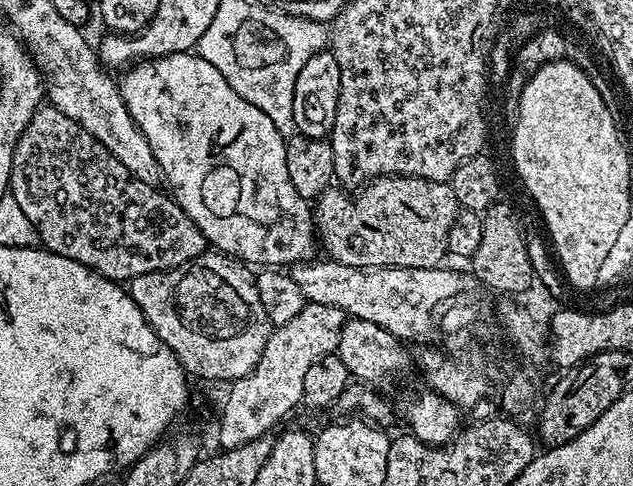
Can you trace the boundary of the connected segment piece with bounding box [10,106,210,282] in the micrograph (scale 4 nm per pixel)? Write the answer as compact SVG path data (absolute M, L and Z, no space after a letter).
M41 106L30 118L30 126L18 138L12 163L10 194L22 206L26 218L36 227L40 244L62 258L82 262L90 270L102 274L108 280L131 281L133 276L166 272L189 264L194 258L209 251L207 238L190 222L190 218L176 204L171 195L160 188L152 188L146 182L134 178L98 138L90 135L83 126L66 118L62 110Z

